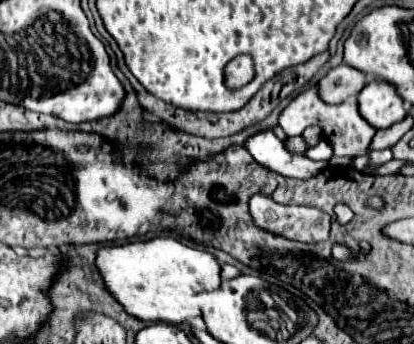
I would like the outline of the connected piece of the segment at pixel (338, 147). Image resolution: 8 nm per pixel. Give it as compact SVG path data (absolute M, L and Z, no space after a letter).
M309 85L305 87L291 103L289 107L281 113L279 117L279 127L289 135L301 135L305 127L309 125L317 125L323 131L323 137L333 145L333 155L335 157L355 158L367 154L368 144L376 133L376 129L367 125L367 121L363 121L363 117L357 111L357 103L355 101L345 101L343 105L327 105L325 101L321 101L321 97L317 95L317 85Z

